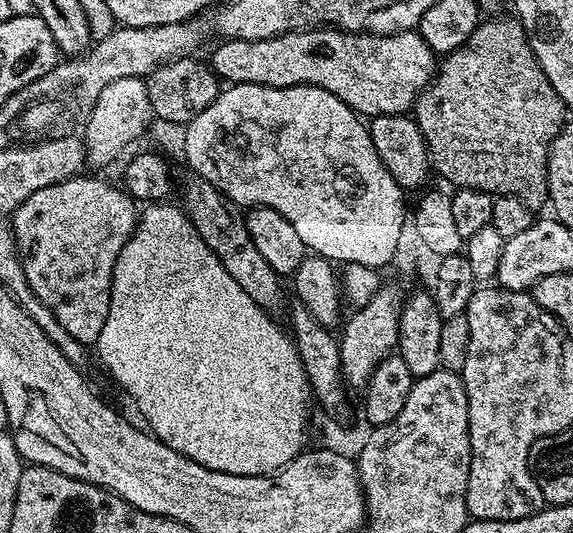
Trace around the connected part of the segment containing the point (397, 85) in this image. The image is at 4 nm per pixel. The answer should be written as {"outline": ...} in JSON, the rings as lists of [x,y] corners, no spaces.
{"outline":[[[336,28],[288,30],[267,40],[224,41],[213,50],[211,69],[222,83],[263,84],[264,86],[318,86],[343,100],[358,115],[405,114],[412,111],[417,97],[433,80],[439,65],[438,55],[423,41],[417,30],[398,34],[359,34]]]}

